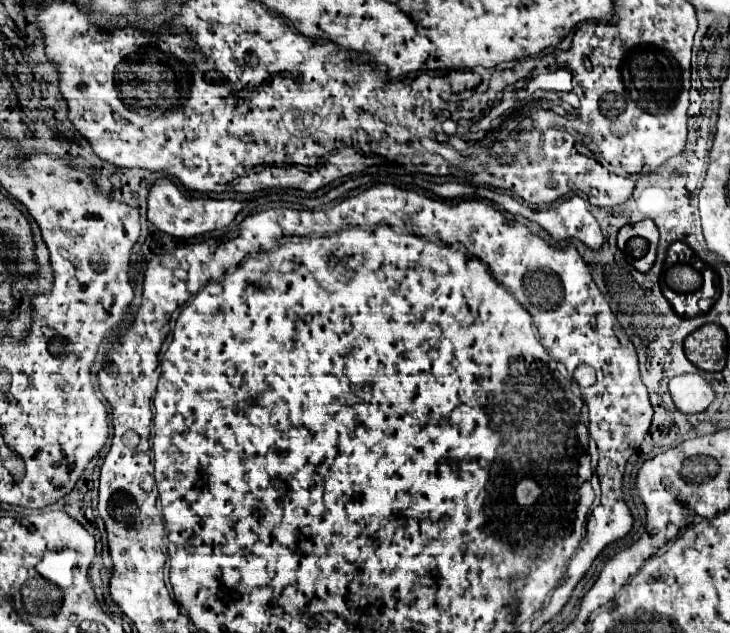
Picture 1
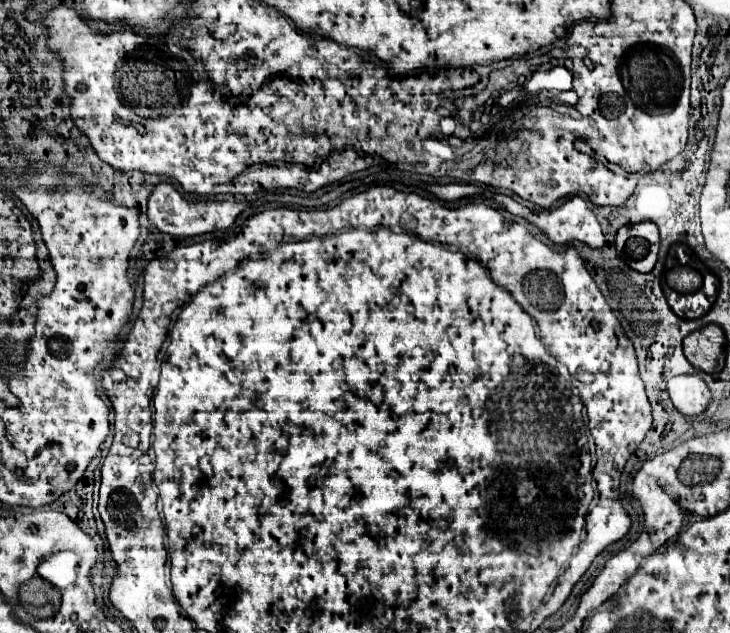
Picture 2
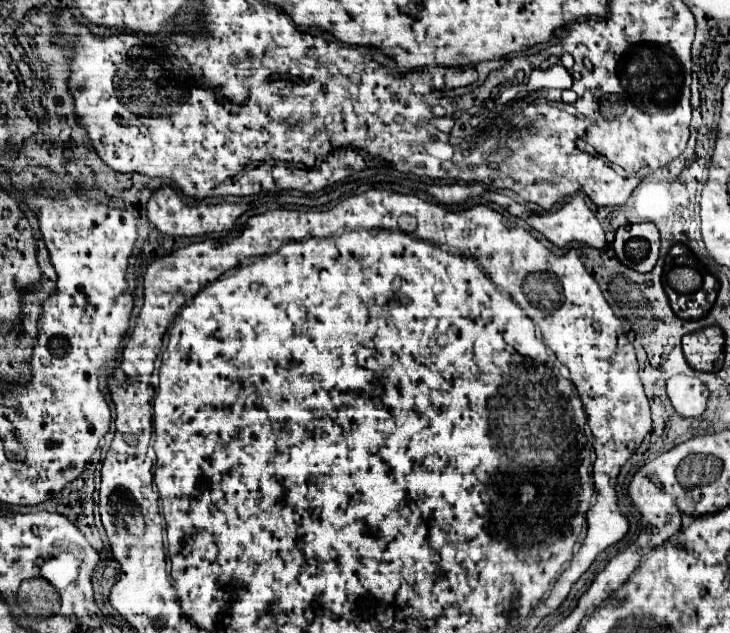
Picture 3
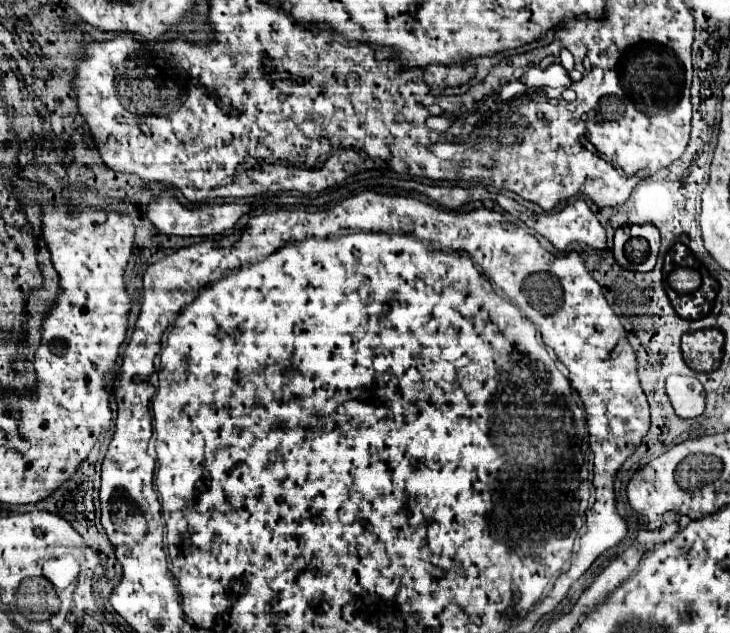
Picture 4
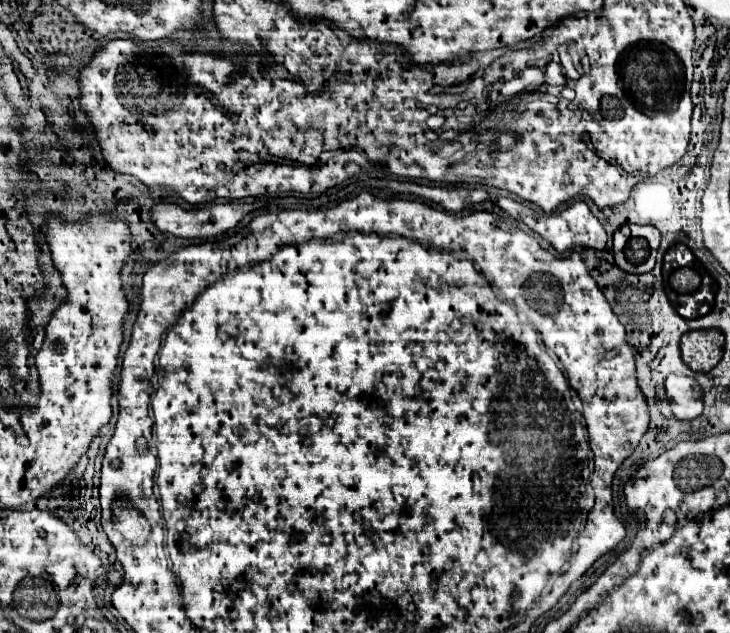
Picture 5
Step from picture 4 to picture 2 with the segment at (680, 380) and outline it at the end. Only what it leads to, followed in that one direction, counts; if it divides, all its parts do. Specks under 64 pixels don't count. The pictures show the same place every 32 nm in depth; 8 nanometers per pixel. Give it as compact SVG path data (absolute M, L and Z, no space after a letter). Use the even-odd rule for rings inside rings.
M682 374L670 378L668 394L674 408L684 416L700 416L712 398L710 388L696 374Z

